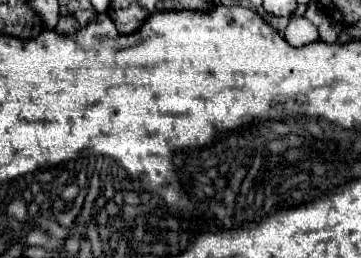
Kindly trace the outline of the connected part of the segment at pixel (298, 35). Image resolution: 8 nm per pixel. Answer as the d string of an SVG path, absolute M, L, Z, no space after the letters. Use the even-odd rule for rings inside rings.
M304 16L298 18L290 18L290 24L284 32L284 38L288 40L290 46L300 48L304 44L310 44L314 40L318 40L318 28Z

